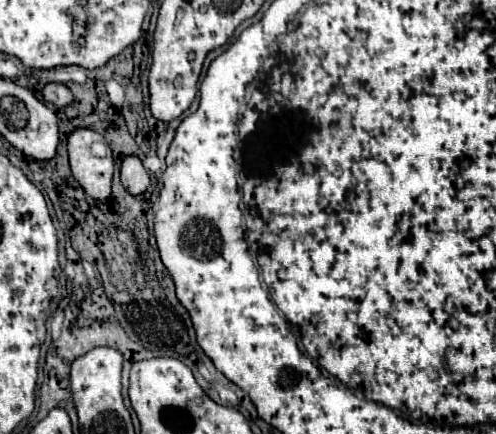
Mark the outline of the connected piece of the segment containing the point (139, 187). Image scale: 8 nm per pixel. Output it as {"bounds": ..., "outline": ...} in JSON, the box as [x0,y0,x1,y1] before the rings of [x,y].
{"bounds":[121,157,149,195],"outline":[[[125,157],[121,165],[121,183],[131,195],[141,195],[149,187],[149,175],[137,157]]]}

